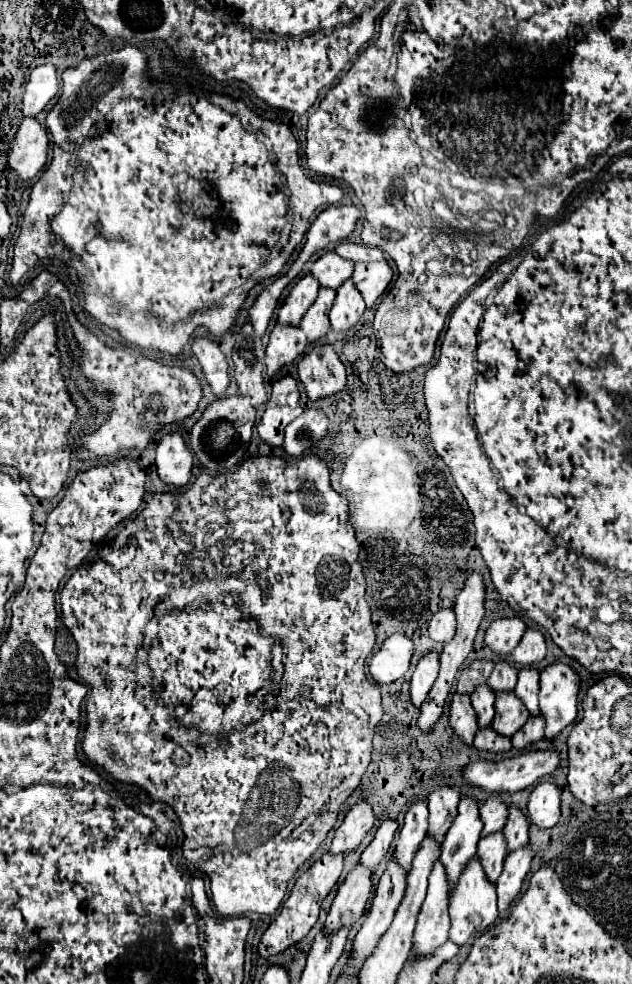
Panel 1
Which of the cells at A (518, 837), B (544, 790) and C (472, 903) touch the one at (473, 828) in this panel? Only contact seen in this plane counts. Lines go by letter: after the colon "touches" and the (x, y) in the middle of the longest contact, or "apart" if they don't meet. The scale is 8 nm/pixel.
A: apart
B: apart
C: touches (462, 870)

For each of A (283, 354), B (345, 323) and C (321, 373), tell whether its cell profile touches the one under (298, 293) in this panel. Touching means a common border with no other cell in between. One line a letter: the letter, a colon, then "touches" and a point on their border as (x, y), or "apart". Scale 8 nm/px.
A: touches (288, 323)
B: apart
C: apart

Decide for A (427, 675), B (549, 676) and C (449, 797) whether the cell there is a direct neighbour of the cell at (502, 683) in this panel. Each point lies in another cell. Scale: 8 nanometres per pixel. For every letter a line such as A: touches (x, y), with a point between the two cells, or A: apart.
A: apart
B: apart
C: apart

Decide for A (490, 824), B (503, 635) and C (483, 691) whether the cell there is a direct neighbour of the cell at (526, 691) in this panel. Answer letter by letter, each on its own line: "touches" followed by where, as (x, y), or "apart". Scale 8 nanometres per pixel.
A: apart
B: apart
C: apart

